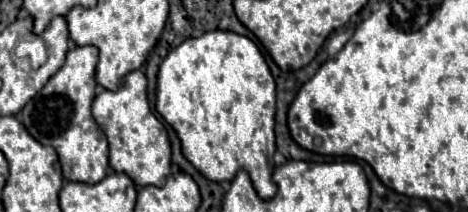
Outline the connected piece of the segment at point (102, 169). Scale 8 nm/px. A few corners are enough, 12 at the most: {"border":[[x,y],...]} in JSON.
{"border":[[75,47],[17,113],[67,181],[109,171],[91,117],[97,49]]}

